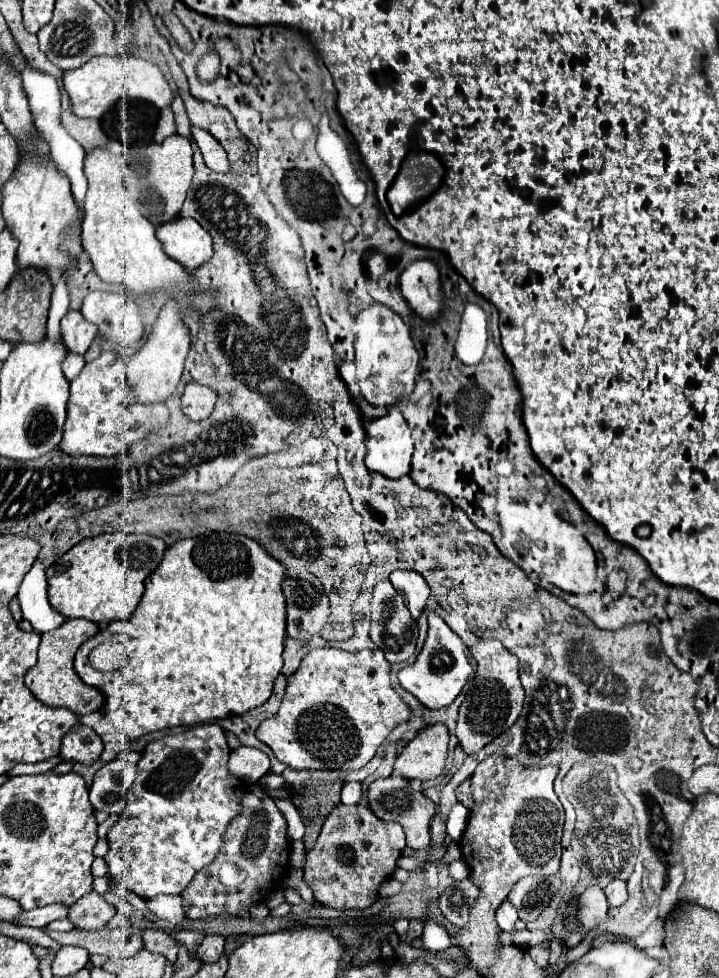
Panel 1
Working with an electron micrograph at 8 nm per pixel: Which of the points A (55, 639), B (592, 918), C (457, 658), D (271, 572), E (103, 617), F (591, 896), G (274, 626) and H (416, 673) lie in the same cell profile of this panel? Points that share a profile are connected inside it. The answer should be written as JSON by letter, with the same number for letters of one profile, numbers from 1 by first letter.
{"A":1,"B":2,"C":3,"D":4,"E":5,"F":2,"G":4,"H":3}

